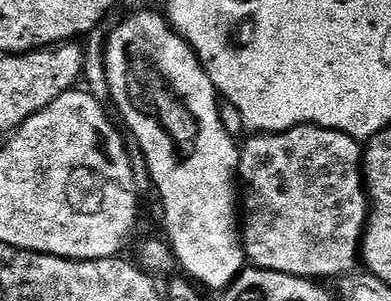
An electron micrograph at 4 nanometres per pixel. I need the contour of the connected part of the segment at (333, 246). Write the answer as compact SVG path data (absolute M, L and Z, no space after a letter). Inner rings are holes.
M319 125L256 133L248 138L252 139L246 140L240 147L238 172L242 184L242 242L245 260L264 271L286 273L313 281L335 280L355 272L362 255L364 229L368 226L370 210L361 144L346 133Z

